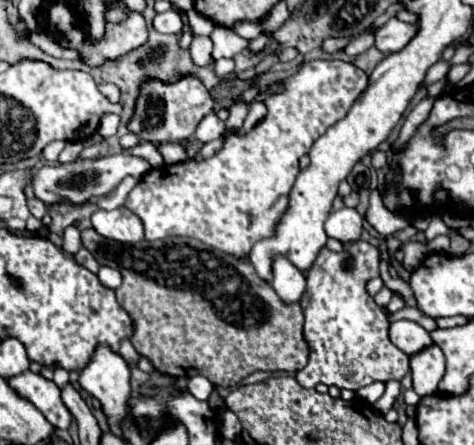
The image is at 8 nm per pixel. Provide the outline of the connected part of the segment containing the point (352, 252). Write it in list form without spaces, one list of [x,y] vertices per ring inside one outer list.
[[[361,239],[341,253],[327,247],[319,251],[307,271],[309,303],[305,307],[303,337],[309,345],[309,361],[297,371],[297,381],[303,387],[325,383],[357,391],[373,381],[401,381],[407,375],[409,357],[389,341],[389,317],[367,293],[367,281],[379,277],[379,261],[379,249]]]

